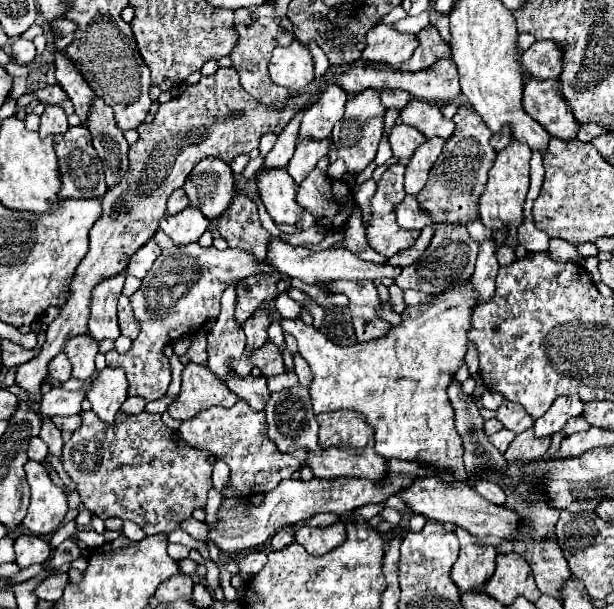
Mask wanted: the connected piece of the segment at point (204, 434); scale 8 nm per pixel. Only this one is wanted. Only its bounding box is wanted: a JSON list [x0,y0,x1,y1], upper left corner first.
[178,399,302,497]

